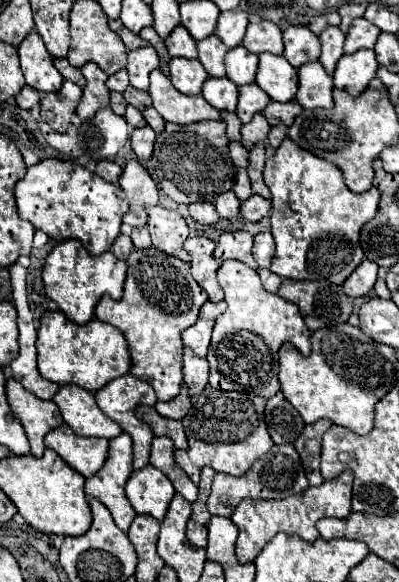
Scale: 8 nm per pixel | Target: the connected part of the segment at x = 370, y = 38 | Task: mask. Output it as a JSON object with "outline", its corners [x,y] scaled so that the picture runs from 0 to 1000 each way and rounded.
{"outline":[[[890,31],[890,38],[880,38],[875,55],[870,55],[870,69],[865,69],[865,93],[885,93],[905,82],[935,82],[950,62],[950,48],[930,38],[920,38],[915,31]]]}

